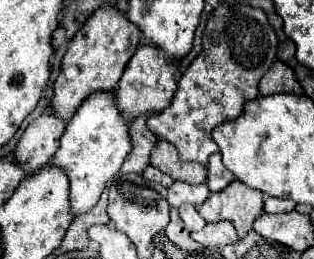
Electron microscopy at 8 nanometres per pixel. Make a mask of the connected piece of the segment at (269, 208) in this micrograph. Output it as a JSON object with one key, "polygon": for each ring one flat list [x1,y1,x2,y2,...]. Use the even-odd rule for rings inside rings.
{"polygon":[[266,198,264,200,264,212,268,214,280,214,280,212,290,212,294,210,296,202,288,198]]}

